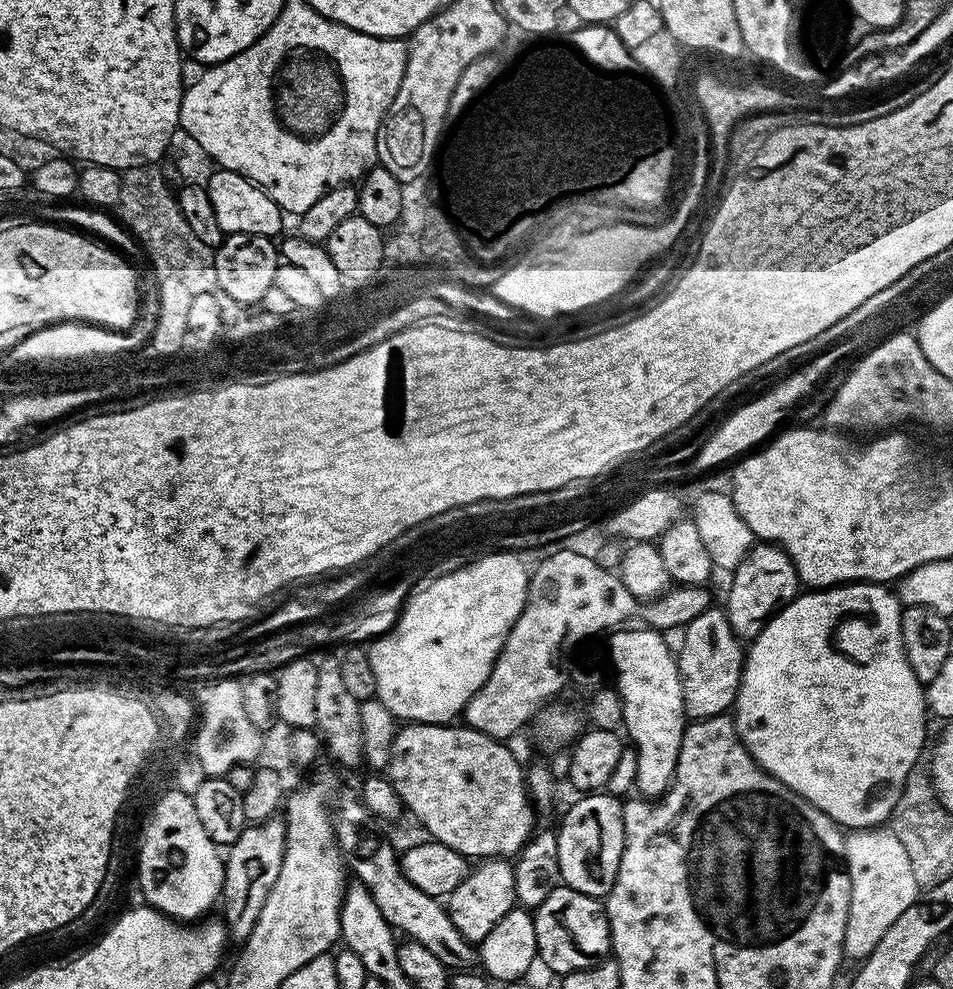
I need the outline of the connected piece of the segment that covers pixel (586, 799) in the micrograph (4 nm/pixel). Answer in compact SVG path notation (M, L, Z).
M601 790L581 795L568 808L556 832L558 838L558 866L561 881L567 887L587 896L606 898L618 878L624 845L624 804L621 797Z

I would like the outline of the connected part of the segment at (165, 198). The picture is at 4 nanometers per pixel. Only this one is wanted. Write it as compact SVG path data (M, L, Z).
M159 163L121 171L118 211L123 222L146 246L153 264L161 272L186 272L184 280L192 295L210 293L217 289L217 271L212 267L213 249L208 248L190 230L173 189L162 179Z

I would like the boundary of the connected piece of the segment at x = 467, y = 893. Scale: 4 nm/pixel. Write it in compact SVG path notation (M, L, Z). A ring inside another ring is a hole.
M484 858L477 864L480 865L477 868L475 865L467 878L446 898L448 916L458 928L458 934L473 942L484 940L486 934L498 926L499 920L517 907L512 864L504 858Z

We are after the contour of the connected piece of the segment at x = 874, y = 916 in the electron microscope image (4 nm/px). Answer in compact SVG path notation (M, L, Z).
M884 826L875 830L849 831L844 837L844 862L850 878L844 954L849 961L859 962L878 946L878 938L882 938L886 929L916 901L922 886L914 878L914 869L910 867L910 857L902 842Z

